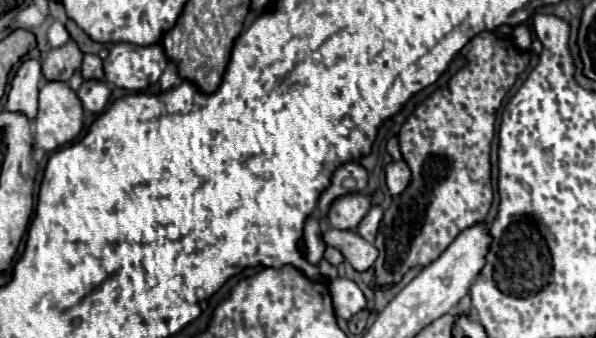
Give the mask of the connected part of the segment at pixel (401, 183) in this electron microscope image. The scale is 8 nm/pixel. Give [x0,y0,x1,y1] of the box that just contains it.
[386,160,410,196]

